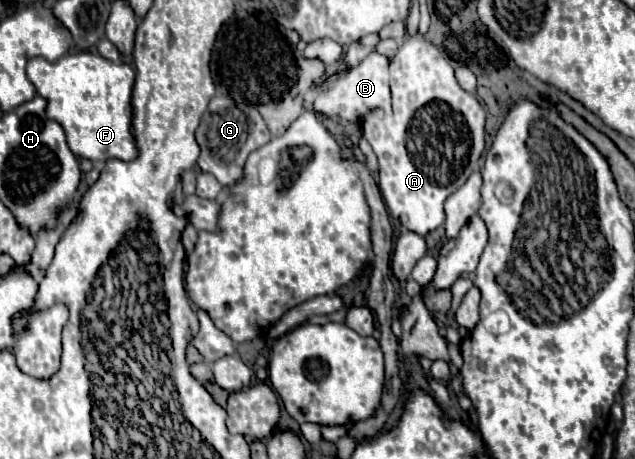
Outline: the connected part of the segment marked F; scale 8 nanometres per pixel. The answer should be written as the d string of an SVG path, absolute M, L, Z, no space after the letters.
M70 52L52 64L32 58L26 72L36 92L48 102L46 116L62 126L74 156L98 164L108 158L118 158L124 162L136 158L130 104L134 86L132 66L124 62L110 62L92 52Z

